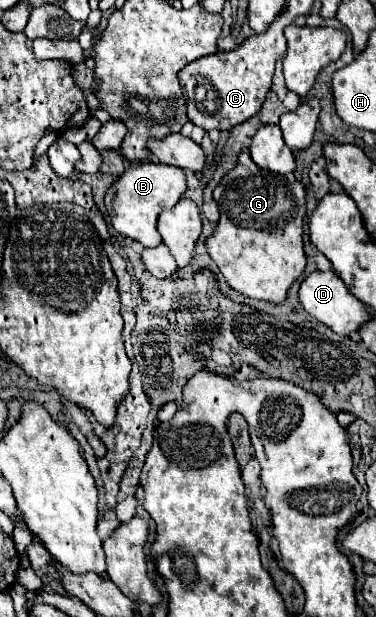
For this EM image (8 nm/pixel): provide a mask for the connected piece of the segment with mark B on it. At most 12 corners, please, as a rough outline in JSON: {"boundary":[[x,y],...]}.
{"boundary":[[131,165],[105,193],[115,231],[163,243],[157,217],[187,189],[185,171]]}

